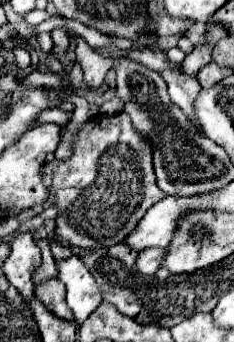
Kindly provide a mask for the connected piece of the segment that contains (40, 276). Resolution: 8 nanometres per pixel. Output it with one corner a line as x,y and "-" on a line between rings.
38,239
36,243
42,249
42,265
40,265
40,269
34,271
34,283
40,285
40,283
44,283
48,279
58,277
58,267
56,267
56,261
54,261
52,251
48,247
48,239

